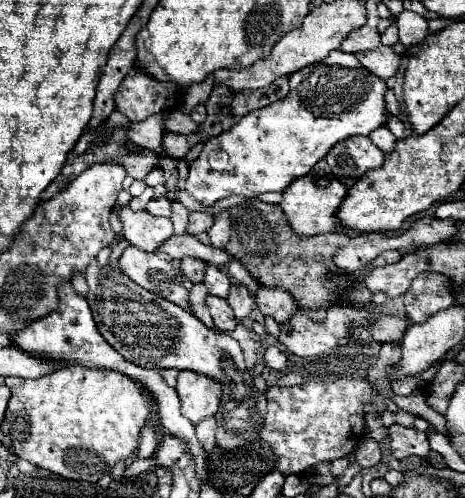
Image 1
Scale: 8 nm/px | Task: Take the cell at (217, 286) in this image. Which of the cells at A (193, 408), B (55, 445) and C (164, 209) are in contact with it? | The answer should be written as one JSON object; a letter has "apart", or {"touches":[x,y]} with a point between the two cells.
{"A":"apart","B":"apart","C":"apart"}

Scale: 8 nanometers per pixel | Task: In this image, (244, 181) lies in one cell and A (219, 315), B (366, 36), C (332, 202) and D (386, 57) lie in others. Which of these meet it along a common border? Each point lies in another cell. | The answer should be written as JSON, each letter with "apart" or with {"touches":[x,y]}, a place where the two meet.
{"A":"apart","B":{"touches":[346,52]},"C":{"touches":[301,177]},"D":{"touches":[368,69]}}

